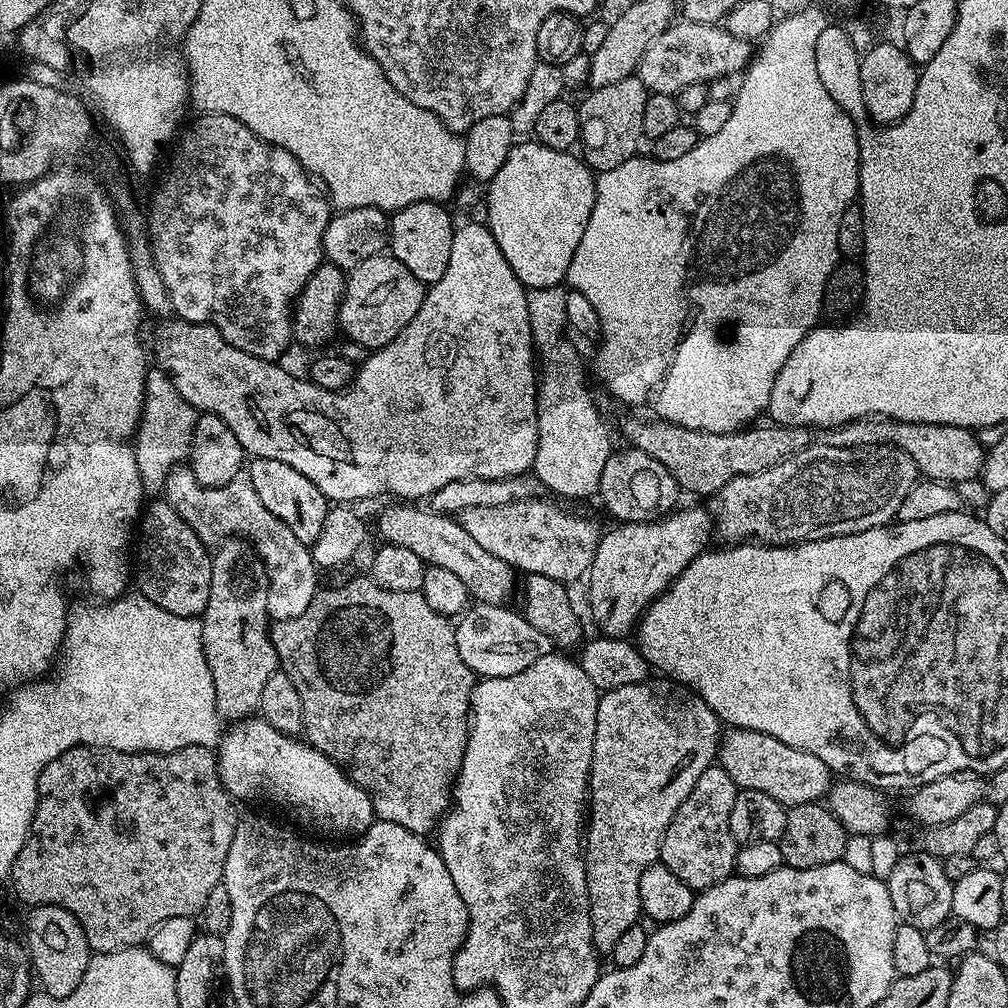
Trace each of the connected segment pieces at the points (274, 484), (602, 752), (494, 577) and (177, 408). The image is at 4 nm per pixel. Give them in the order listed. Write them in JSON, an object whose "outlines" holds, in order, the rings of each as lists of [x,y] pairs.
{"outlines":[[[[258,456],[247,465],[246,479],[254,486],[258,498],[262,498],[262,506],[266,506],[274,518],[286,522],[294,538],[309,546],[316,541],[322,532],[322,522],[326,522],[330,502],[322,490],[306,478],[306,474],[298,474],[298,470],[294,470],[294,466],[286,466],[286,462],[274,462],[274,458]]],[[[671,678],[649,679],[642,684],[631,684],[630,686],[618,686],[614,690],[603,693],[598,702],[598,722],[594,730],[594,754],[592,755],[592,765],[588,775],[588,794],[587,803],[590,805],[590,811],[586,816],[586,839],[582,844],[582,855],[584,858],[584,869],[586,870],[586,882],[588,883],[588,913],[592,923],[592,941],[596,947],[597,953],[611,954],[618,938],[630,930],[641,919],[640,895],[638,894],[638,882],[642,882],[642,874],[660,859],[660,843],[682,802],[694,790],[694,782],[702,778],[702,774],[710,767],[713,767],[714,761],[718,756],[718,745],[722,739],[722,721],[716,717],[714,710],[706,706],[706,702],[698,693],[686,688],[682,684],[676,683]]],[[[392,502],[381,510],[376,526],[385,543],[406,547],[418,554],[425,565],[450,570],[450,574],[462,581],[465,593],[473,601],[482,604],[504,604],[512,596],[514,570],[502,558],[486,554],[470,534],[451,515],[434,512],[424,506],[413,506],[408,502]]],[[[153,370],[147,373],[144,382],[144,411],[140,413],[134,437],[137,468],[145,489],[163,489],[172,469],[189,459],[197,415],[190,402],[186,402],[186,398],[178,394],[178,390],[172,385],[172,377],[167,372]]]]}

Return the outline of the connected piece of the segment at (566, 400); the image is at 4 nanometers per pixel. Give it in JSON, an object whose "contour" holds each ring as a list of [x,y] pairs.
{"contour":[[[563,287],[531,289],[528,292],[530,310],[530,330],[532,347],[536,350],[538,361],[538,383],[536,386],[536,421],[538,422],[538,450],[532,463],[539,487],[549,488],[551,495],[565,496],[568,500],[584,500],[587,496],[595,497],[600,491],[602,470],[606,467],[606,458],[614,451],[612,440],[608,437],[608,428],[600,417],[600,412],[592,402],[588,390],[588,380],[584,377],[584,364],[580,361],[580,352],[564,337],[568,328],[566,318],[566,298],[568,292]]]}

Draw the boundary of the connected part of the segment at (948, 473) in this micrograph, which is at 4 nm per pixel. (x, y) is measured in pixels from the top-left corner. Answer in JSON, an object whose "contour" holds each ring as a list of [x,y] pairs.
{"contour":[[[869,418],[867,420],[851,420],[840,428],[824,430],[819,433],[818,440],[822,444],[833,444],[839,448],[855,448],[867,450],[885,444],[891,448],[902,450],[902,454],[908,455],[910,462],[914,462],[917,473],[925,480],[940,480],[944,484],[961,486],[967,480],[972,480],[981,475],[984,470],[986,457],[985,445],[980,445],[980,440],[975,431],[970,428],[959,428],[949,424],[927,424],[926,422],[902,422],[901,420],[886,420],[883,418]]]}

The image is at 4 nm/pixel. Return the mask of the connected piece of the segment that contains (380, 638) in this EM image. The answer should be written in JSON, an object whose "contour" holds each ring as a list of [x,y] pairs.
{"contour":[[[367,575],[360,576],[357,580],[356,577],[350,578],[344,584],[328,586],[325,589],[325,592],[324,589],[317,591],[310,606],[306,606],[306,610],[302,610],[298,618],[277,620],[270,628],[279,667],[289,676],[290,681],[294,682],[294,687],[301,698],[304,715],[303,735],[307,743],[314,745],[339,768],[343,768],[344,773],[366,793],[372,803],[376,820],[406,826],[406,830],[410,830],[414,835],[427,837],[428,832],[437,831],[440,821],[444,819],[444,814],[450,807],[452,785],[456,782],[456,775],[460,773],[464,747],[468,741],[472,689],[476,687],[478,677],[468,669],[466,662],[462,662],[458,654],[453,621],[430,610],[423,592],[396,593],[394,590],[382,590],[382,586],[378,586]]]}

